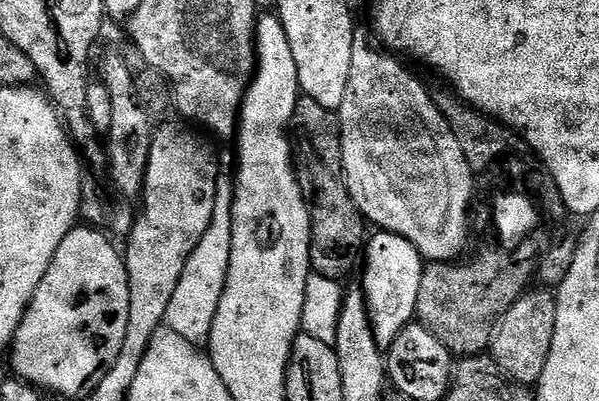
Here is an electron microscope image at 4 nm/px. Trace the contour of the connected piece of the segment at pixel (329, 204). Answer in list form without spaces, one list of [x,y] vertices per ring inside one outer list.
[[[303,95],[298,98],[294,124],[302,127],[318,159],[314,164],[314,196],[312,192],[310,217],[310,267],[315,276],[342,282],[354,267],[359,267],[368,240],[367,221],[362,219],[356,202],[352,202],[352,194],[348,194],[348,186],[342,175],[342,125],[338,123],[335,113]]]

